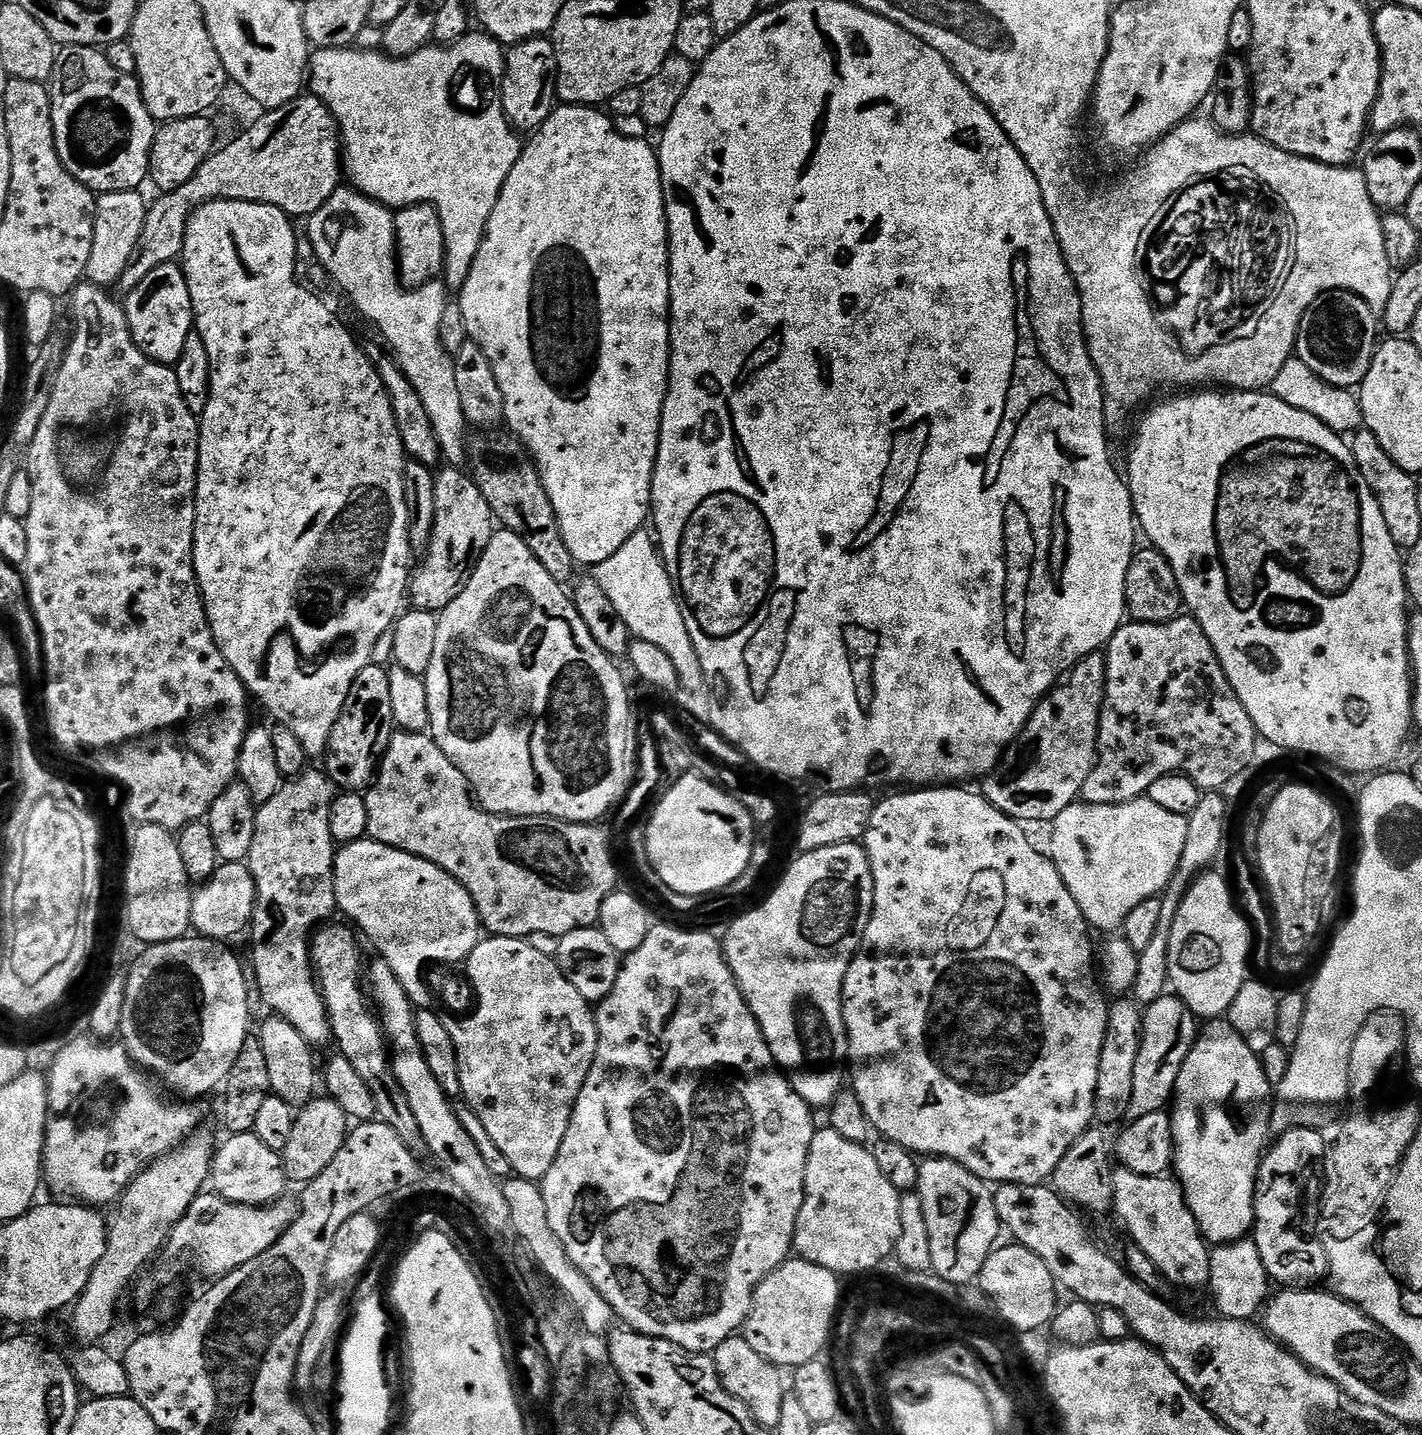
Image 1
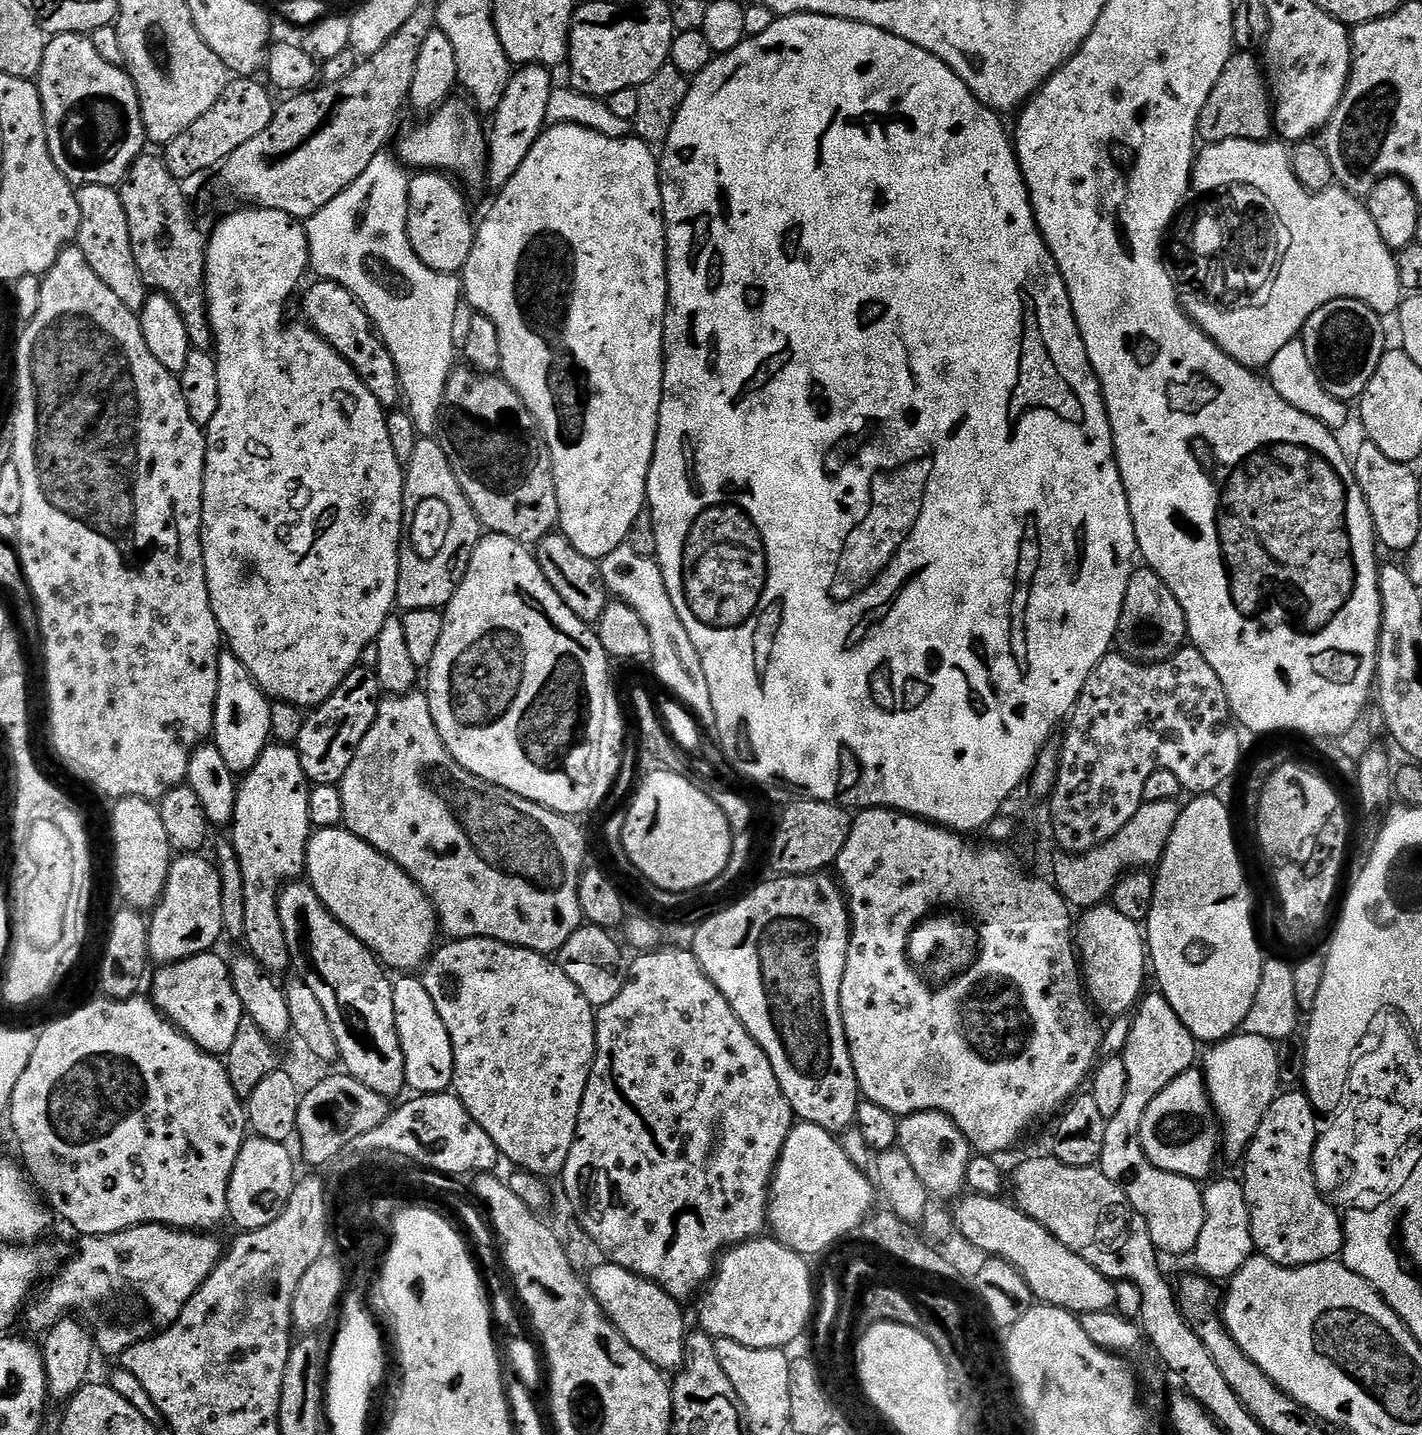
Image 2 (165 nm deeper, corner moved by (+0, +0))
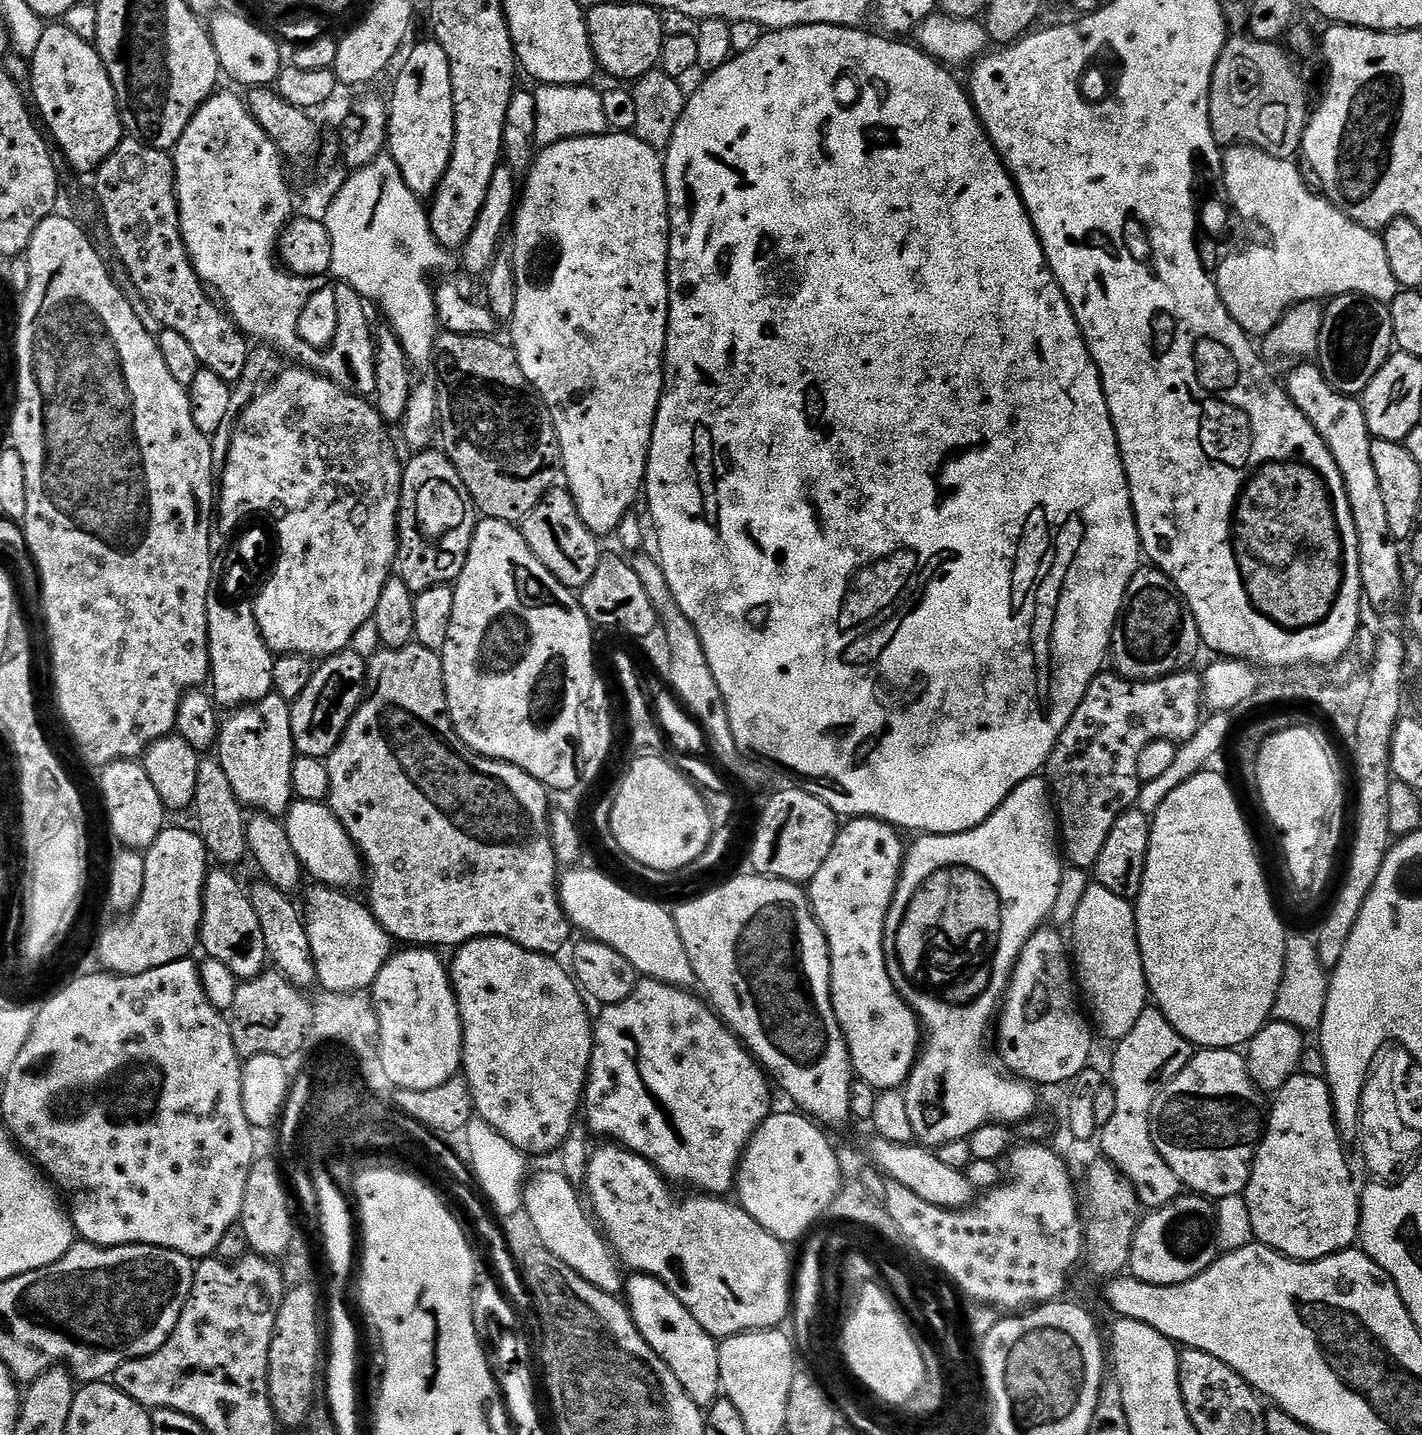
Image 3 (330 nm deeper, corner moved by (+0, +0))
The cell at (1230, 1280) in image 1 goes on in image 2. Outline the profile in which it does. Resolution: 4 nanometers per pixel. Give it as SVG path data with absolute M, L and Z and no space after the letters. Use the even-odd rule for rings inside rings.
M1213 1179L1207 1185L1209 1188L1203 1189L1206 1218L1202 1224L1202 1234L1198 1236L1194 1259L1200 1267L1197 1269L1209 1280L1228 1282L1254 1255L1250 1210L1246 1202L1243 1183L1239 1179L1215 1180Z

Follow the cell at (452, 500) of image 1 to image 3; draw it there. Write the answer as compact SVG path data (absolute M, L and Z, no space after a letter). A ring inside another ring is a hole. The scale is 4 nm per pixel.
M420 450L415 453L416 456L412 461L403 465L404 481L400 487L400 522L398 525L398 579L406 582L406 586L414 594L419 594L430 590L431 588L438 588L441 586L451 585L462 574L462 570L466 566L466 558L470 554L470 542L474 538L474 530L478 523L478 513L476 510L476 503L472 501L472 496L466 490L466 486L462 482L462 478L458 474L456 467L450 463L443 451L436 450Z

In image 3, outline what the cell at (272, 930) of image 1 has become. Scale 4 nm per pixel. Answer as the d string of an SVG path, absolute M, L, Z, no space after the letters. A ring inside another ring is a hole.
M275 694L255 700L253 704L245 704L233 711L232 716L220 725L220 739L218 741L218 759L226 775L230 778L230 785L234 794L245 809L264 812L268 816L283 817L294 803L292 794L292 767L297 758L294 738L290 730L292 705L289 701Z

